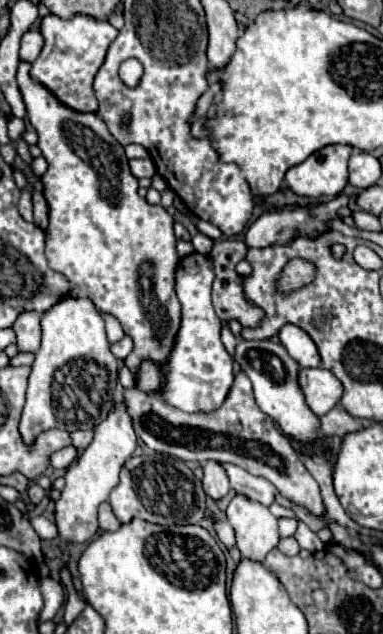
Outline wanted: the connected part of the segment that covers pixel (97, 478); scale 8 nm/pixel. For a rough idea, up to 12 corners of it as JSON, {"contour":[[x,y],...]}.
{"contour":[[124,404],[66,470],[58,534],[88,542],[136,450]]}

